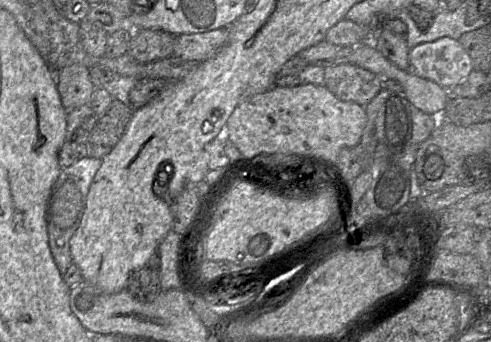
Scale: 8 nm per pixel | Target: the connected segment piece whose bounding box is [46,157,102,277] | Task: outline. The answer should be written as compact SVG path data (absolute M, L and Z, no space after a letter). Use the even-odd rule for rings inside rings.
M85 157L78 159L69 167L61 167L59 177L52 186L47 205L46 220L49 247L62 277L73 263L70 251L70 239L80 225L86 209L90 185L101 165L102 159L99 158Z

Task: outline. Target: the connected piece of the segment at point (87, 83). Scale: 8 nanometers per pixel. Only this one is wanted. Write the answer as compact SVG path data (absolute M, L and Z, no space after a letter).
M73 64L54 72L62 104L67 110L90 103L95 86L91 81L89 68Z

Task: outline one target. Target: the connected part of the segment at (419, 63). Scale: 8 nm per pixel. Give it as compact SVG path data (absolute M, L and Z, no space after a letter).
M449 37L411 48L409 62L415 75L446 90L461 83L474 70L470 56L459 41Z

